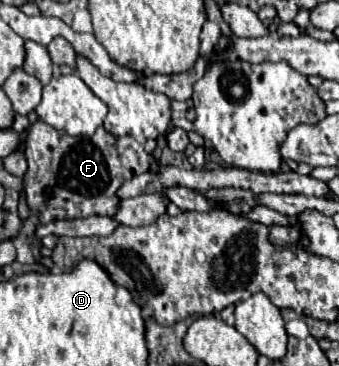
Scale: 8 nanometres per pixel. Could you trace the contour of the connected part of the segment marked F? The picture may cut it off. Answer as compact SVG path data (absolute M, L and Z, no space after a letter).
M35 121L25 139L27 173L23 175L25 199L29 213L39 219L41 225L55 219L71 221L89 215L115 215L119 209L117 189L131 179L151 169L153 157L145 153L131 137L117 139L107 135L103 127L89 137L71 137L55 131L43 121Z

